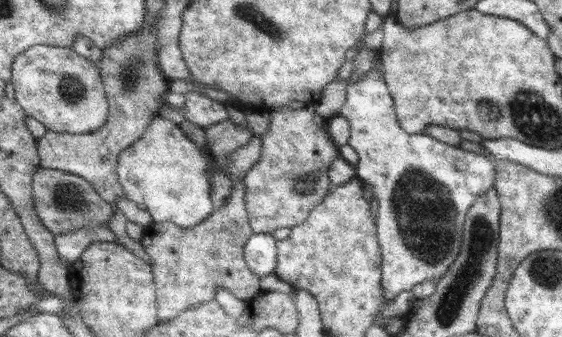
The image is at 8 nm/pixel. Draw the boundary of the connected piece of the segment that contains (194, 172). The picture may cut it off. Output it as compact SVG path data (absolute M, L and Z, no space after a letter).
M156 116L140 139L123 149L117 176L125 197L144 205L157 225L172 222L180 228L202 223L215 209L211 200L210 161L173 121Z

